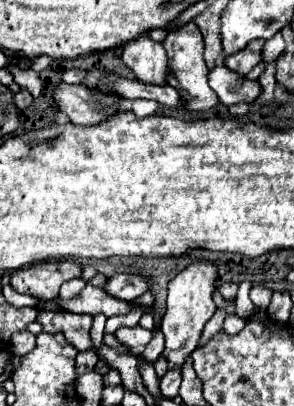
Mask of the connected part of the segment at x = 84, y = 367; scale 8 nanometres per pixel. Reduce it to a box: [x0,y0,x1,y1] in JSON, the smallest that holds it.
[76,350,99,376]

